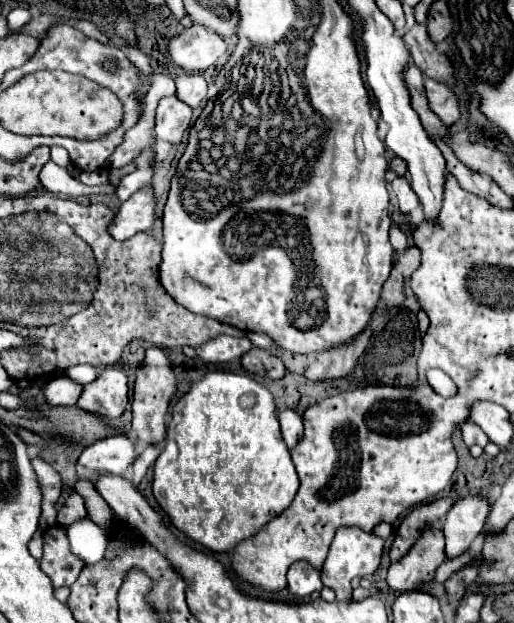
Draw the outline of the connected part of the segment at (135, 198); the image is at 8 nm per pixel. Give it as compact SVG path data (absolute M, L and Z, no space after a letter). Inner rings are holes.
M138 191L132 195L132 199L128 199L128 203L120 205L108 227L108 233L116 241L126 241L140 231L148 231L154 223L154 207L154 191Z

